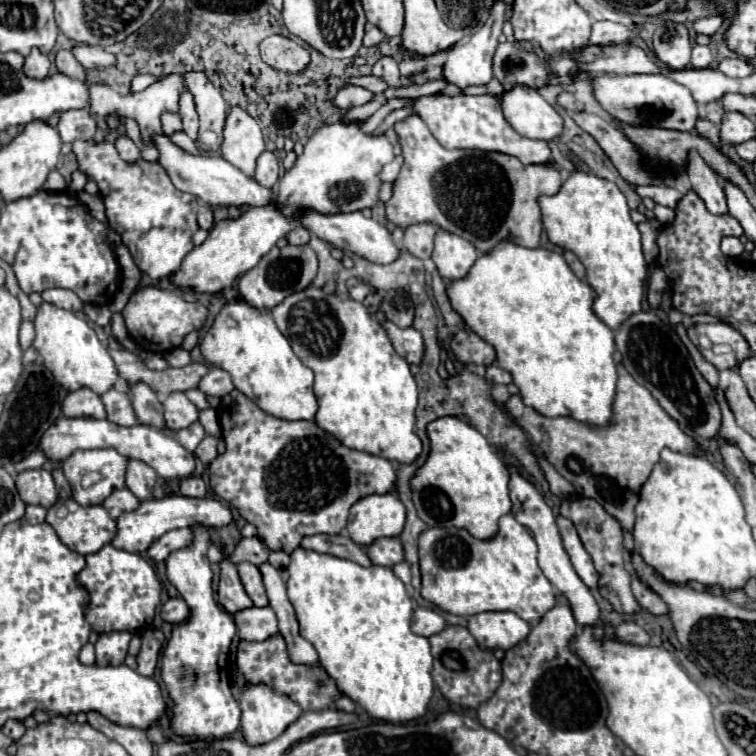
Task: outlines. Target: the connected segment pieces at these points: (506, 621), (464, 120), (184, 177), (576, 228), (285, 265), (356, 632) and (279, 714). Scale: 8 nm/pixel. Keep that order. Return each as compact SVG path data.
M480 612L468 616L468 630L480 648L508 650L528 636L530 624L514 612Z
M422 96L414 102L414 112L426 122L432 136L448 150L482 150L482 152L504 152L518 158L522 164L554 164L548 142L530 140L520 136L504 118L498 96Z
M156 134L152 140L160 152L160 164L168 172L172 184L178 190L188 192L210 206L264 206L274 198L274 192L270 188L260 186L252 178L246 178L238 168L234 168L220 156L188 154L180 146L176 146L166 134Z
M576 170L568 176L558 194L540 196L538 204L549 241L572 250L586 266L588 284L598 292L594 302L596 316L612 330L618 330L628 316L642 312L648 268L640 230L630 218L630 208L620 188L610 180Z
M304 244L304 246L284 246L284 248L272 248L258 264L256 268L248 270L238 280L240 296L254 308L274 308L280 304L280 300L288 298L292 292L302 292L310 286L318 272L318 258L316 252Z
M298 548L296 552L290 554L290 566L288 566L290 578L288 578L288 598L296 610L296 618L300 624L300 636L306 638L310 644L314 644L314 648L318 650L320 656L320 664L322 668L328 672L330 678L336 680L336 686L340 688L342 694L346 694L348 698L352 698L370 718L374 720L382 720L382 722L392 722L392 724L402 724L402 722L410 722L410 720L418 720L428 712L428 704L432 700L434 694L434 680L432 680L432 652L430 652L430 642L424 636L418 636L410 630L410 620L412 620L412 600L402 584L400 578L396 578L392 574L390 568L386 566L370 566L370 568L362 568L356 562L350 560L342 560L336 556L328 556L328 554L318 554L312 550L304 550Z
M244 684L240 688L240 700L238 702L242 708L242 734L244 734L244 740L252 746L266 744L266 742L278 738L304 712L294 700L274 692L274 688L270 688L268 684Z

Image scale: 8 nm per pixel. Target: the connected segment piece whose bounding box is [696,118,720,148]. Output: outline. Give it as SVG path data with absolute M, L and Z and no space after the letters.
M698 120L698 124L696 124L696 130L704 136L704 138L708 138L714 146L718 146L720 148L720 138L718 138L718 126L716 124L712 124L712 122L706 122L706 120Z

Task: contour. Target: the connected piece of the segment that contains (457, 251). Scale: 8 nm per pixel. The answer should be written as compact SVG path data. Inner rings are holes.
M438 230L432 260L446 282L462 280L478 260L478 250L464 238Z

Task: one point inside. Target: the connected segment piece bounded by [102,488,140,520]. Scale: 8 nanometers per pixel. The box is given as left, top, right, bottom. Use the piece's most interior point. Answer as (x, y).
(120, 501)

